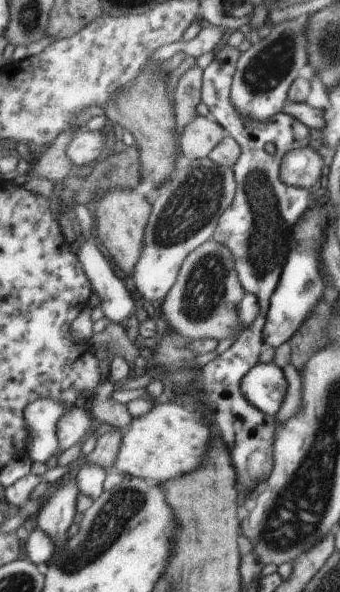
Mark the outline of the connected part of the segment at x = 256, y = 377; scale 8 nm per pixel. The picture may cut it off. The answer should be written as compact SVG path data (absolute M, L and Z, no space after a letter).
M274 363L256 364L241 381L244 397L264 411L266 415L276 415L286 397L288 382L282 369Z

